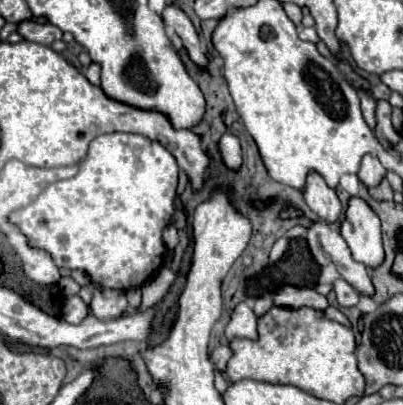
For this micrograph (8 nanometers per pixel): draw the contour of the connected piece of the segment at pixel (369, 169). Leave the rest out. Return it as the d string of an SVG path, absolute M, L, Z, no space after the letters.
M366 154L360 163L360 169L357 173L360 183L364 183L364 187L376 187L380 185L380 181L384 179L386 175L386 169L382 166L379 159Z

